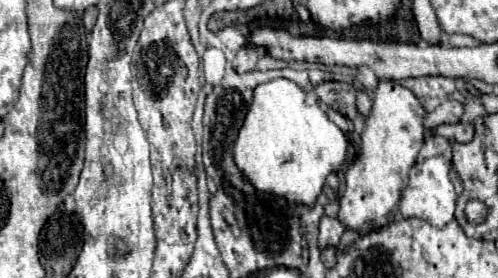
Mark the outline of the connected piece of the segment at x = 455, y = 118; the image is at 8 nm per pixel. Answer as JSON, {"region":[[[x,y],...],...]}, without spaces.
{"region":[[[446,100],[442,102],[434,112],[430,112],[424,120],[424,126],[432,128],[432,126],[438,126],[438,124],[452,124],[452,122],[460,122],[464,114],[464,104],[458,102],[458,100]]]}

